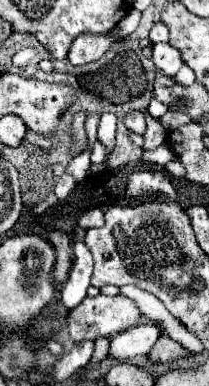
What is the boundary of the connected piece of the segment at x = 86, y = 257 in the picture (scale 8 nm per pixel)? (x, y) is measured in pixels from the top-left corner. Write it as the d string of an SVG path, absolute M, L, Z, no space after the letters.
M83 241L73 242L72 248L74 261L72 261L72 267L70 267L68 281L62 287L62 303L68 309L74 309L86 297L86 289L90 287L90 275L92 275L92 269L94 269L92 253Z

